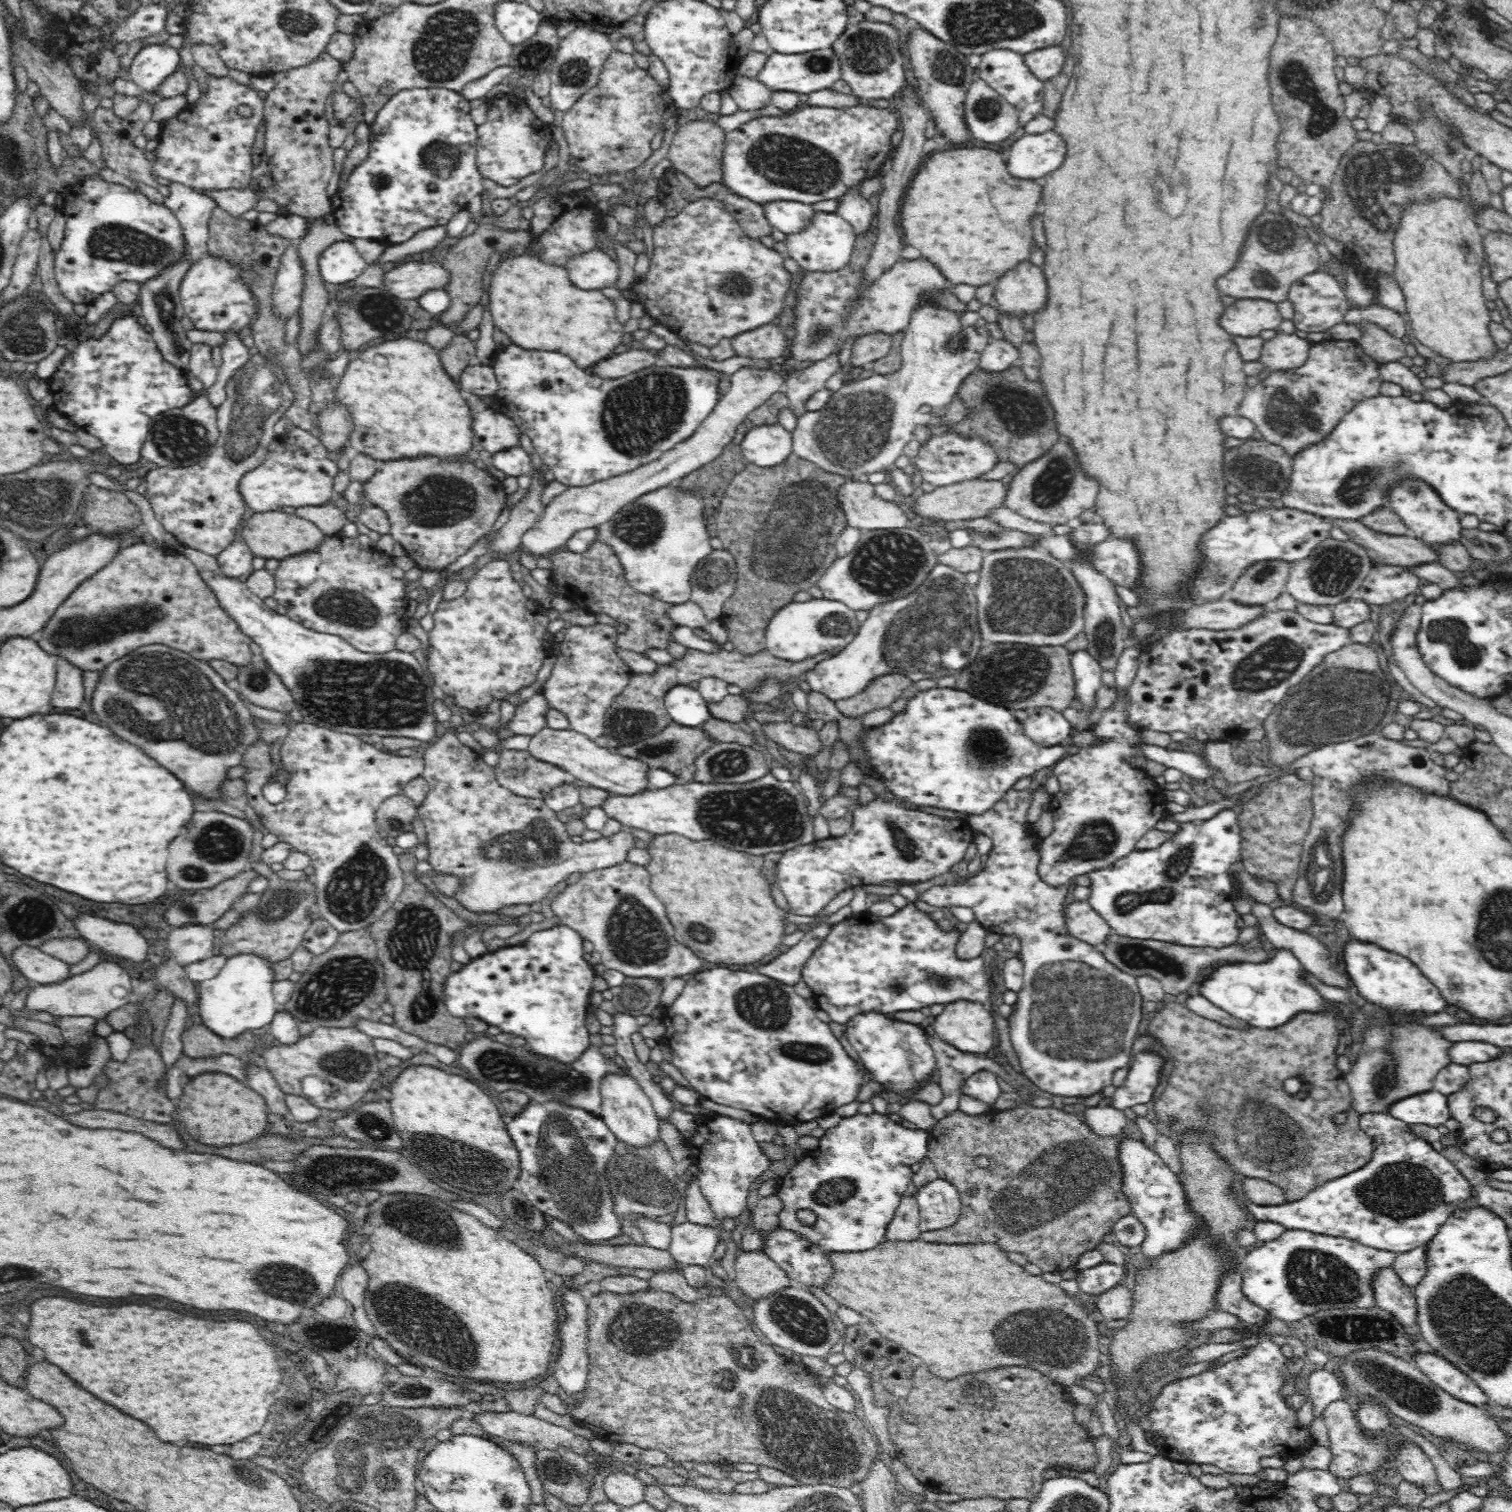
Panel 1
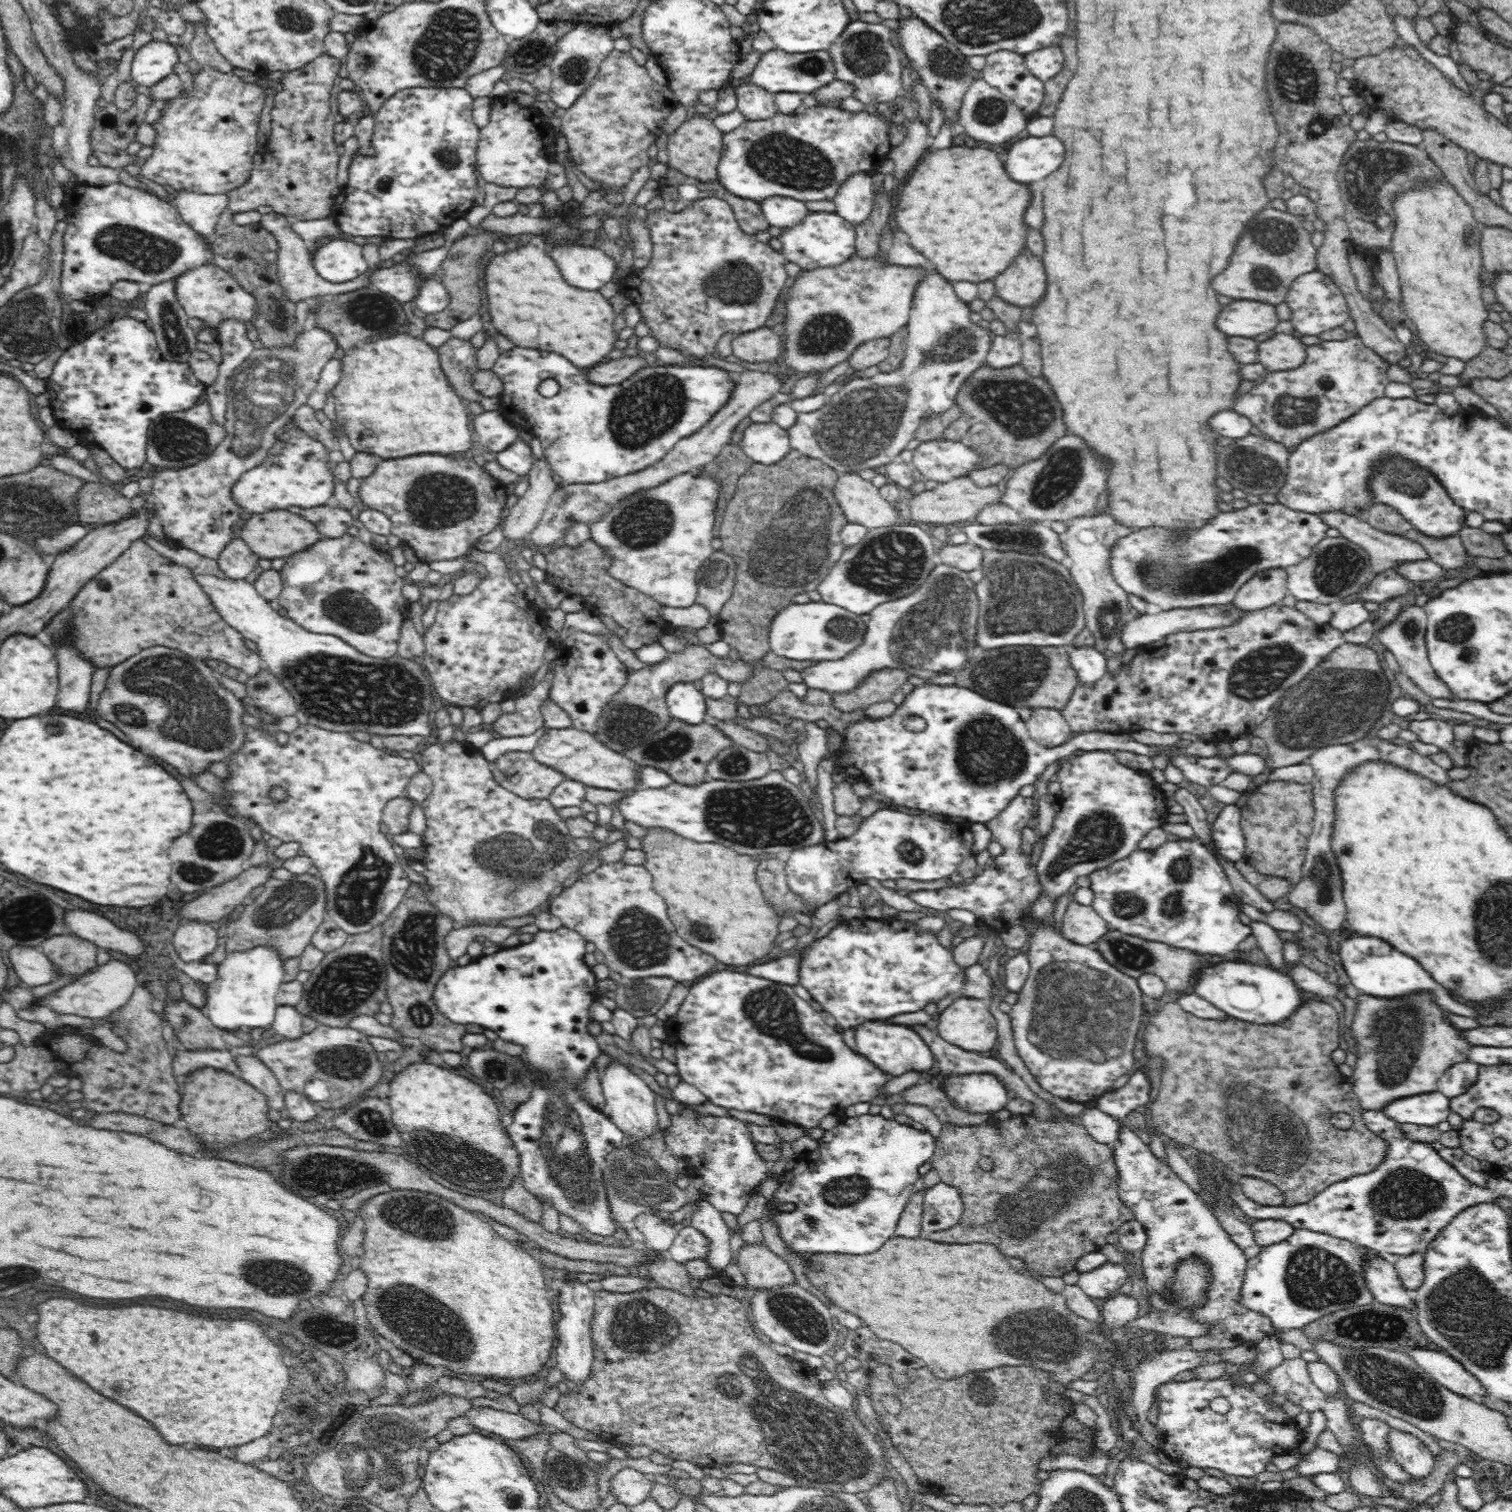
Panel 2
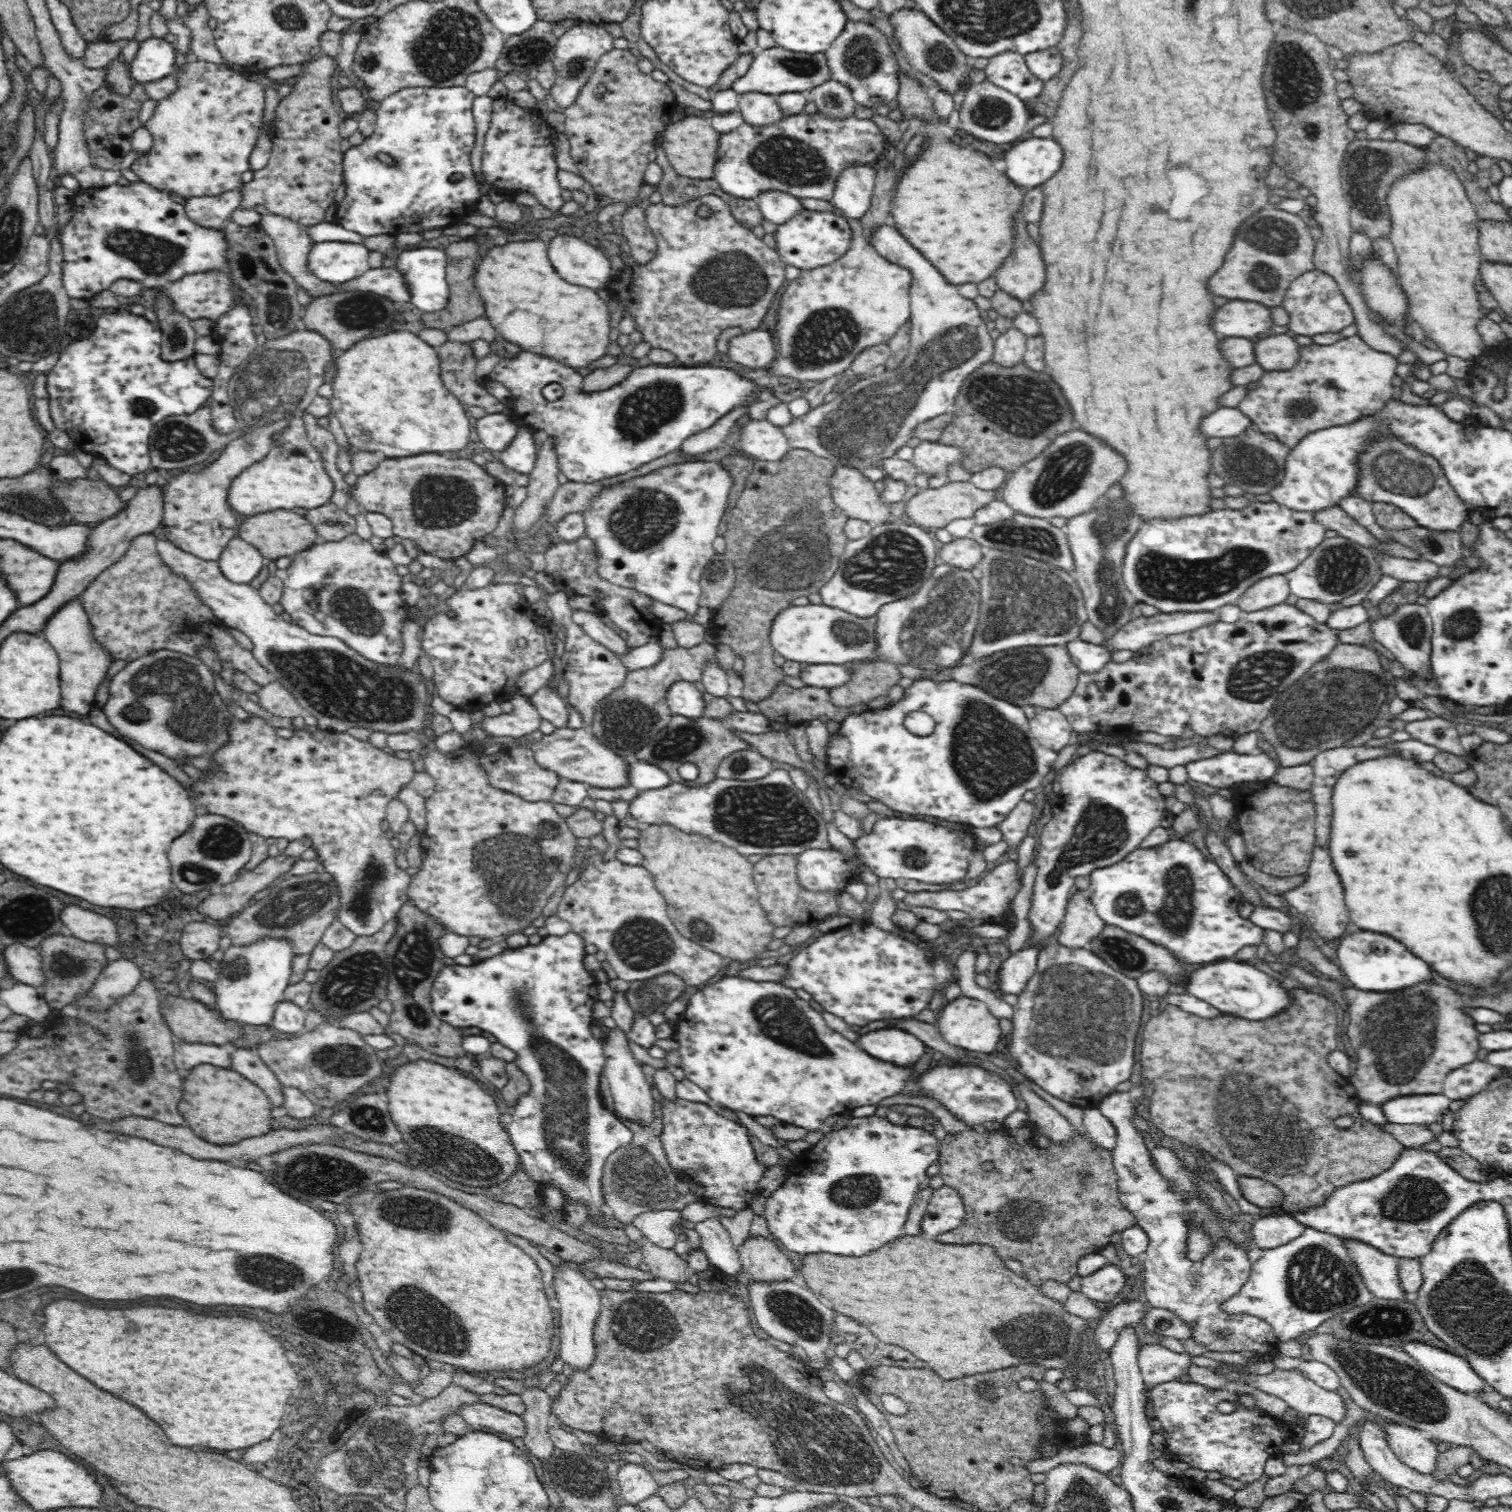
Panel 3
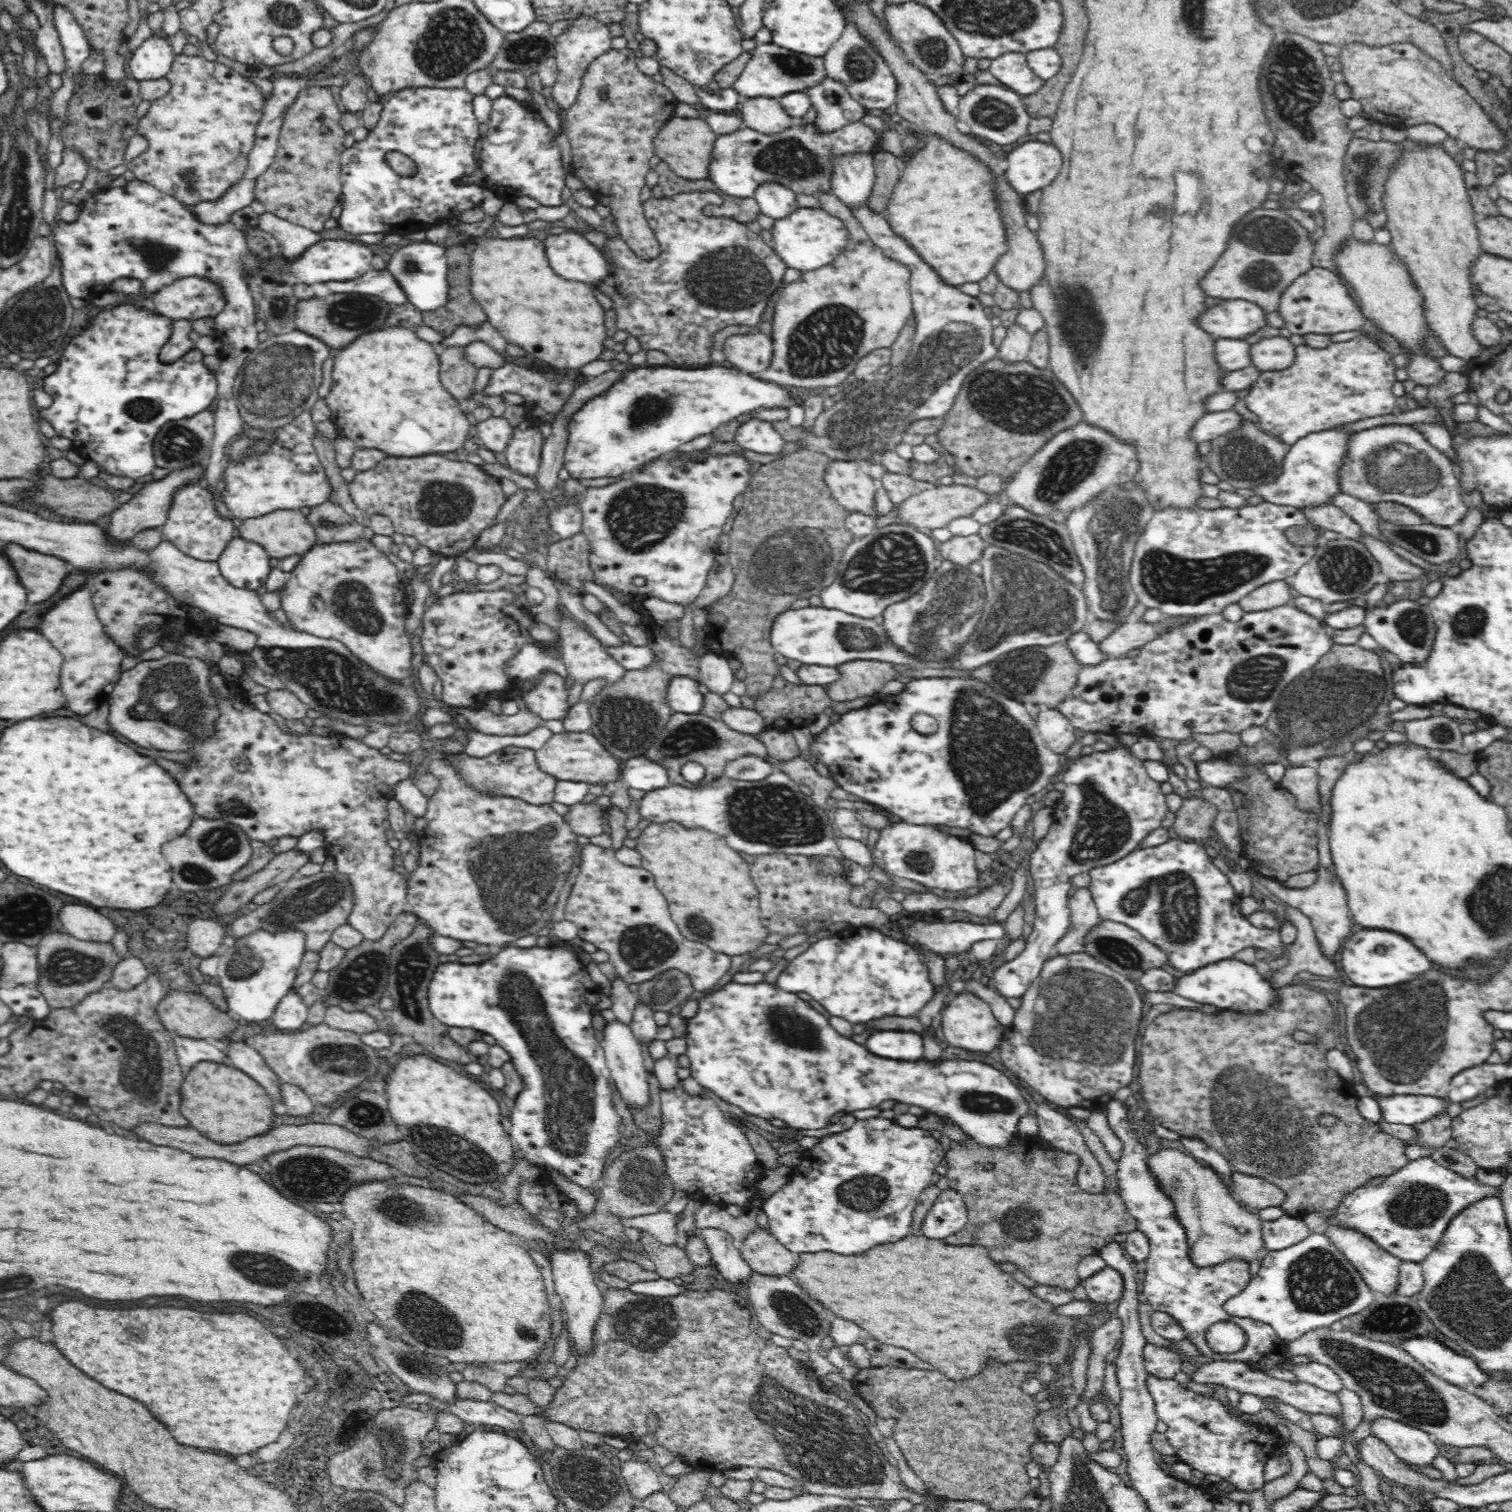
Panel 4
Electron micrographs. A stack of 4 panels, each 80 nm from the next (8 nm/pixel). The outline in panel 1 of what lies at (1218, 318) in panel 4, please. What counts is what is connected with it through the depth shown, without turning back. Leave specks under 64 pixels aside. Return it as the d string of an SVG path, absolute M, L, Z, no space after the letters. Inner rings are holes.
M1262 298L1236 300L1222 314L1222 326L1234 336L1258 336L1262 330L1279 328L1283 318L1275 302Z

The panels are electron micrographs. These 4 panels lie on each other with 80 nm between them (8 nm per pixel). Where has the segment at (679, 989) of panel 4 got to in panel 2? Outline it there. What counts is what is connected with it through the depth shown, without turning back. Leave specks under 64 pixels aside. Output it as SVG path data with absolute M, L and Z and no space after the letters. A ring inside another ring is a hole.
M622 978L614 1000L618 1008L638 1019L656 1015L678 983L673 978Z

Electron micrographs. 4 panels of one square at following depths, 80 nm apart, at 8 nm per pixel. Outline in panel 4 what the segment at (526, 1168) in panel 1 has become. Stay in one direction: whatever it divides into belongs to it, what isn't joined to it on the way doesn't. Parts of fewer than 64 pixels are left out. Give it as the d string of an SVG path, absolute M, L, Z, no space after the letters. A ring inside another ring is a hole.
M568 942L567 945L552 943L549 947L535 946L531 948L514 947L509 944L507 947L496 951L490 959L479 963L441 963L435 970L434 978L430 981L427 992L430 1011L438 1021L448 1027L472 1028L479 1032L486 1032L486 1034L493 1036L497 1044L510 1054L511 1062L522 1077L524 1089L515 1097L510 1106L512 1109L510 1120L514 1124L514 1132L510 1132L509 1136L516 1140L516 1144L524 1152L524 1156L528 1158L531 1164L552 1168L552 1170L566 1175L570 1181L574 1181L588 1190L594 1190L594 1184L599 1182L600 1176L604 1173L608 1150L614 1148L616 1144L629 1143L633 1136L627 1132L626 1127L622 1124L622 1119L616 1113L614 1098L612 1097L614 1096L614 1088L610 1082L611 1071L608 1069L601 1042L596 1040L592 1009L600 999L601 988L590 979L590 974L585 968L585 960L576 955L572 944L568 945Z

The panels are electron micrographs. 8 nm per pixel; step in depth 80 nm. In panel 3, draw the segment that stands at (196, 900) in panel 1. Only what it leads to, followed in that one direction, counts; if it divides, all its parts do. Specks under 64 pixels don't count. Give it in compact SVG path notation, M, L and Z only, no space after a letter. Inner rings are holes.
M282 852L277 857L268 857L256 868L240 872L234 881L212 891L212 896L205 898L198 906L198 912L216 921L226 916L234 916L247 906L256 892L268 888L277 877L284 876L286 872L289 874L296 860L299 860L299 857Z

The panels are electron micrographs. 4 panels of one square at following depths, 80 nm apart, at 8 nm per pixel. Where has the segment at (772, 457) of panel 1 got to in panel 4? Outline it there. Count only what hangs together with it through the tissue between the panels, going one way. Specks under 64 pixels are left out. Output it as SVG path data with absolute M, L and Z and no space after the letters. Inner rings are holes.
M753 417L737 428L735 441L744 450L758 452L758 454L780 454L786 443L771 422Z

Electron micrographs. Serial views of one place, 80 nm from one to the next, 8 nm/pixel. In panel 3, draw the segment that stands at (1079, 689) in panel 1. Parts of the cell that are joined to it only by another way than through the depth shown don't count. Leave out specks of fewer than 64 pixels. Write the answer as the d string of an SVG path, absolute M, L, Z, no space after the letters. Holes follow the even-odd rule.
M1080 638L1068 643L1067 652L1081 672L1101 671L1111 661L1111 652L1106 647Z

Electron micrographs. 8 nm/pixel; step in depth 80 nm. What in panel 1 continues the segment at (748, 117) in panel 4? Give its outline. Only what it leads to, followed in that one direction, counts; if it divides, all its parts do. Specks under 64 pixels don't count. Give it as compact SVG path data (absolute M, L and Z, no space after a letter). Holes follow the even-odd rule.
M738 74L728 88L728 93L736 102L738 109L755 113L771 104L772 92L773 90L762 85L762 82Z

